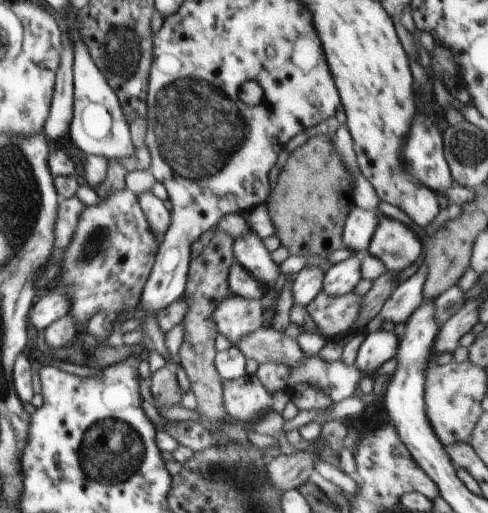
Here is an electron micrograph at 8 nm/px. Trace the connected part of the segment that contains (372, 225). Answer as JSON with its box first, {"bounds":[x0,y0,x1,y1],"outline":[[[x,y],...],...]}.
{"bounds":[343,205,379,255],"outline":[[[354,205],[349,211],[343,229],[344,247],[356,252],[357,255],[368,252],[379,217],[378,212],[371,212]]]}

